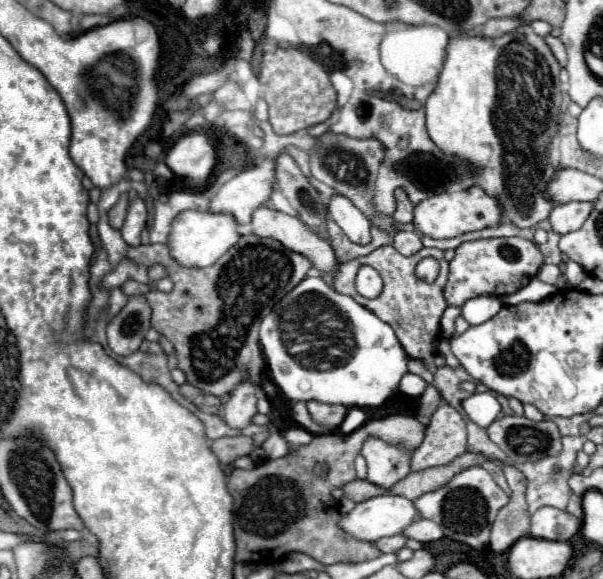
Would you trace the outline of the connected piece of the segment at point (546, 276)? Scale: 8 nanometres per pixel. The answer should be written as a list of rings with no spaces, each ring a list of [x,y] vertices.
[[[542,265],[540,271],[536,273],[536,277],[538,277],[540,281],[544,281],[544,283],[552,283],[552,285],[554,285],[560,273],[562,273],[562,271],[560,271],[558,265]]]

